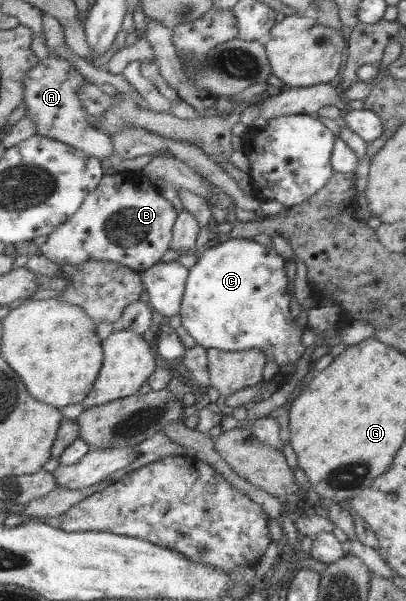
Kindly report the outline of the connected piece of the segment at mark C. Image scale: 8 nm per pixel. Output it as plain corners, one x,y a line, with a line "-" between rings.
232,237
204,250
201,257
200,263
191,270
184,309
180,313
183,326
196,340
197,346
226,351
261,349
270,361
276,359
279,367
300,361
307,348
302,343
305,331
300,329
295,316
297,310
293,307
295,300
290,291
293,283
288,279
287,260
272,245

